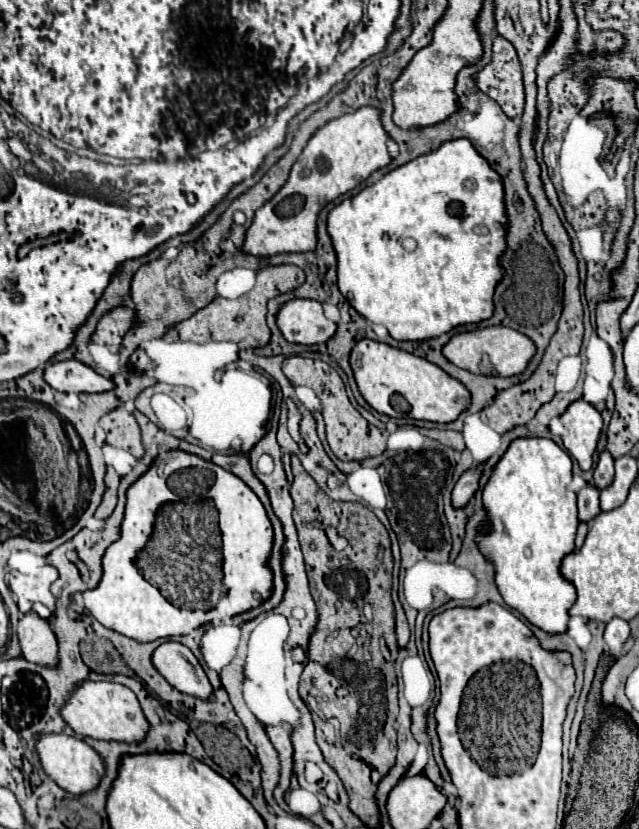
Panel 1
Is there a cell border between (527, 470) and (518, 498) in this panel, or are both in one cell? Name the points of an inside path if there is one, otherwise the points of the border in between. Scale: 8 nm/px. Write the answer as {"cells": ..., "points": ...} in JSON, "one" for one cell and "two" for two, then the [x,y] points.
{"cells":"one","points":[[516,485]]}

